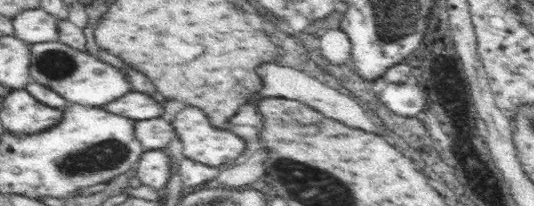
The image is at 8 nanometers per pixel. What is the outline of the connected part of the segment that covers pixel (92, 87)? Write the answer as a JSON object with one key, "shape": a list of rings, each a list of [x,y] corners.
{"shape":[[[61,41],[30,44],[29,51],[31,51],[29,74],[32,76],[32,81],[53,89],[70,102],[86,107],[99,107],[133,90],[127,76],[121,70],[105,64],[86,51],[71,48]]]}

